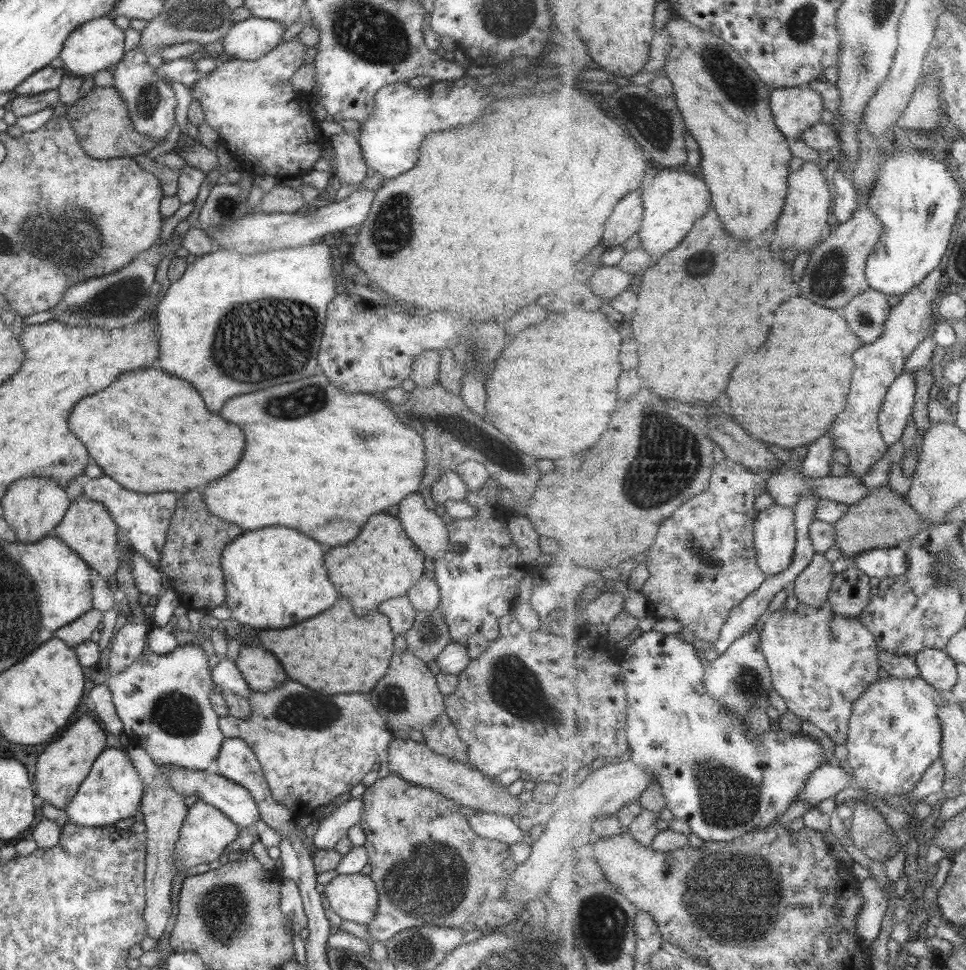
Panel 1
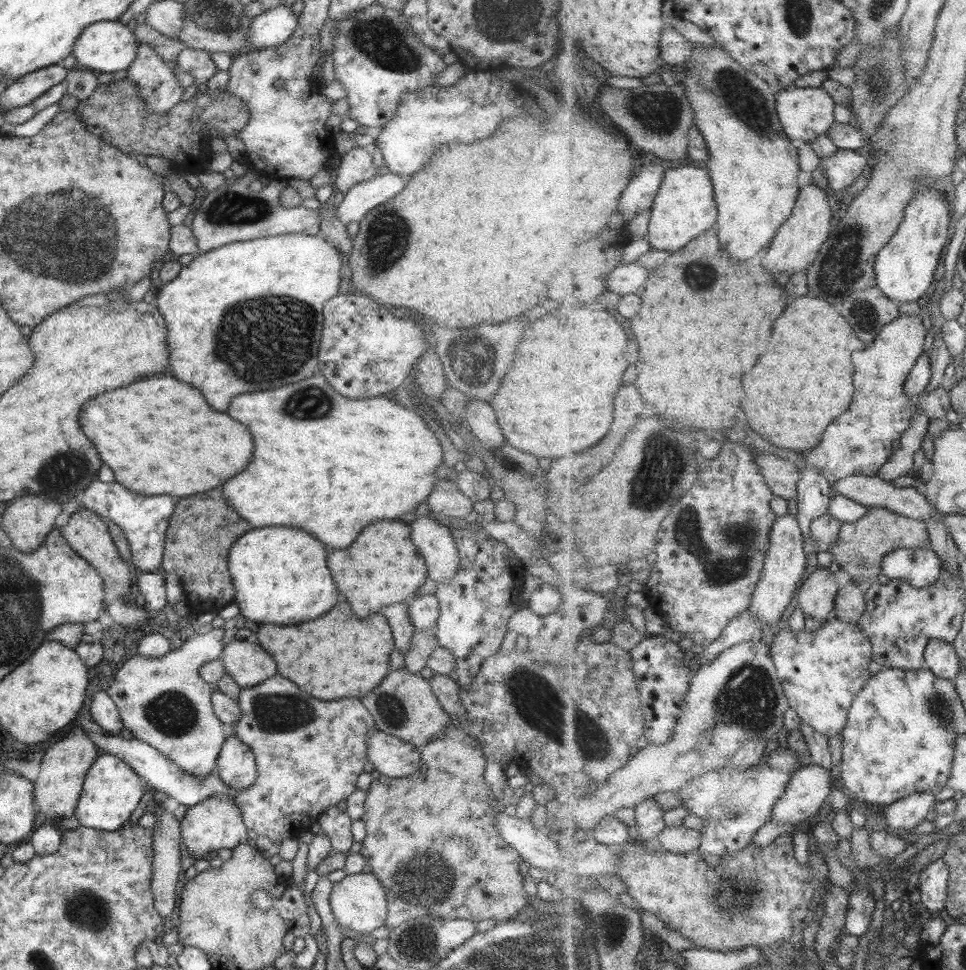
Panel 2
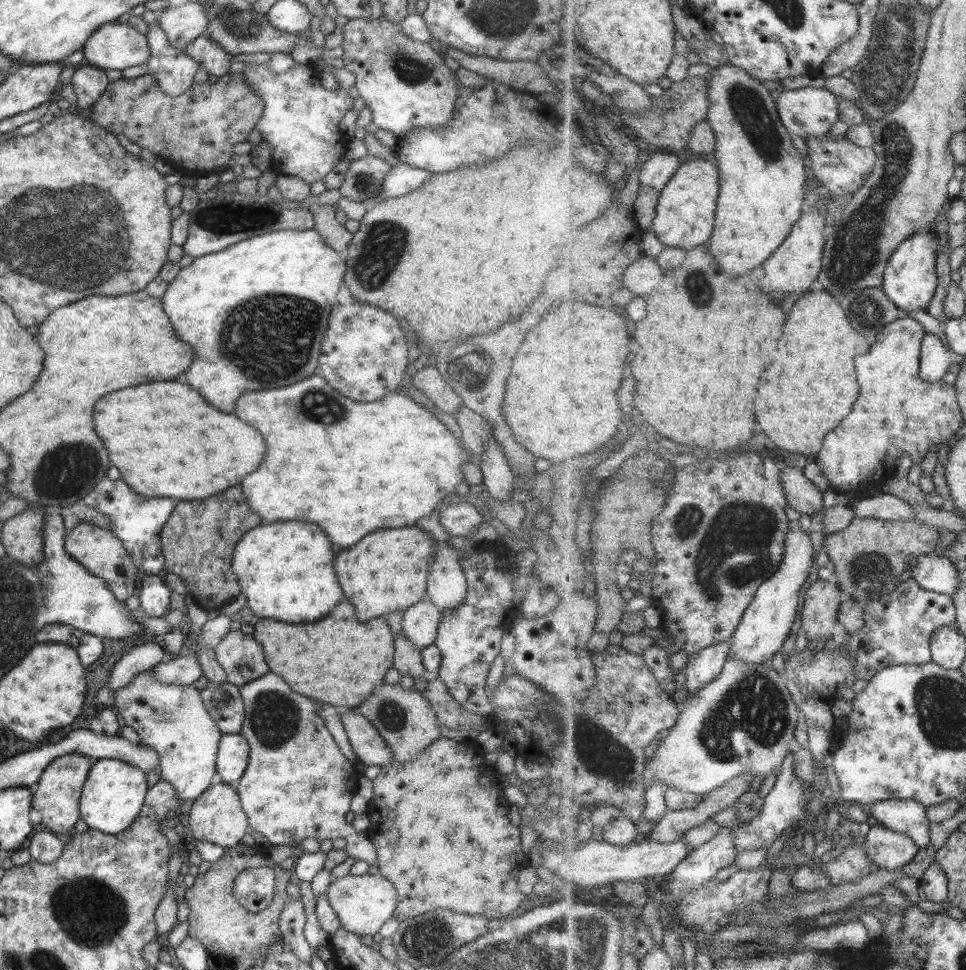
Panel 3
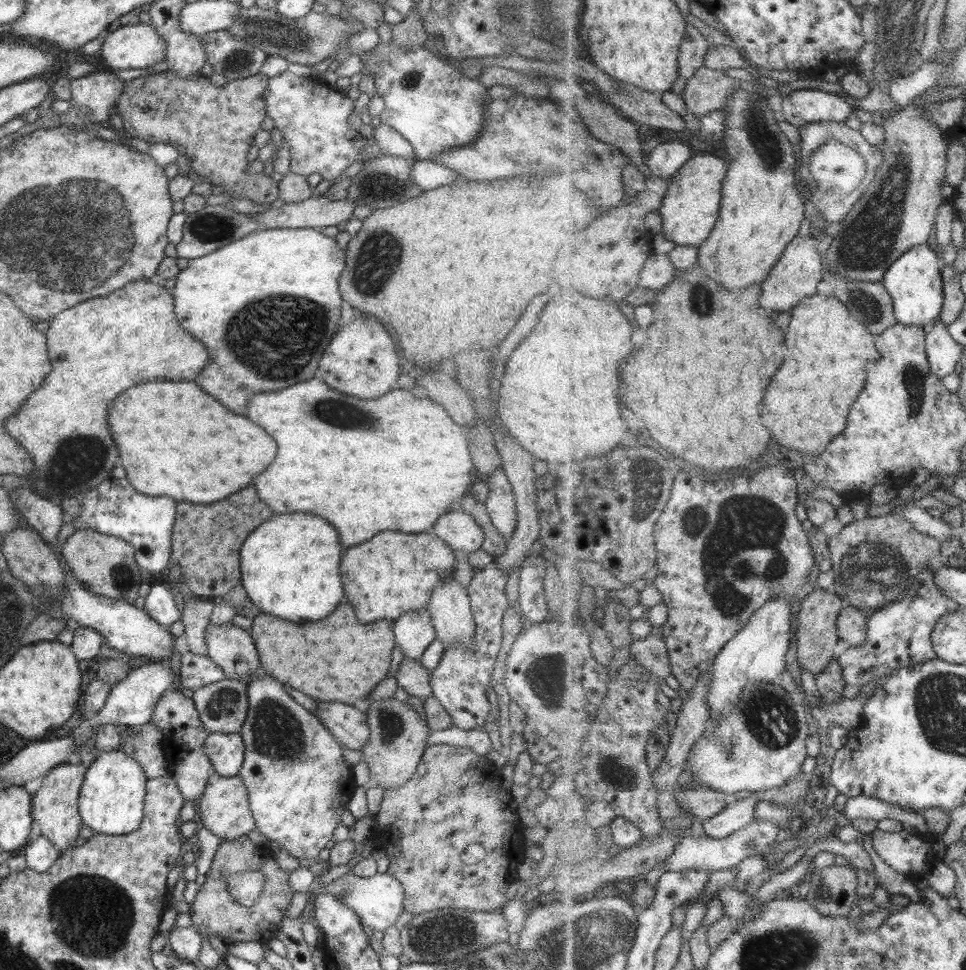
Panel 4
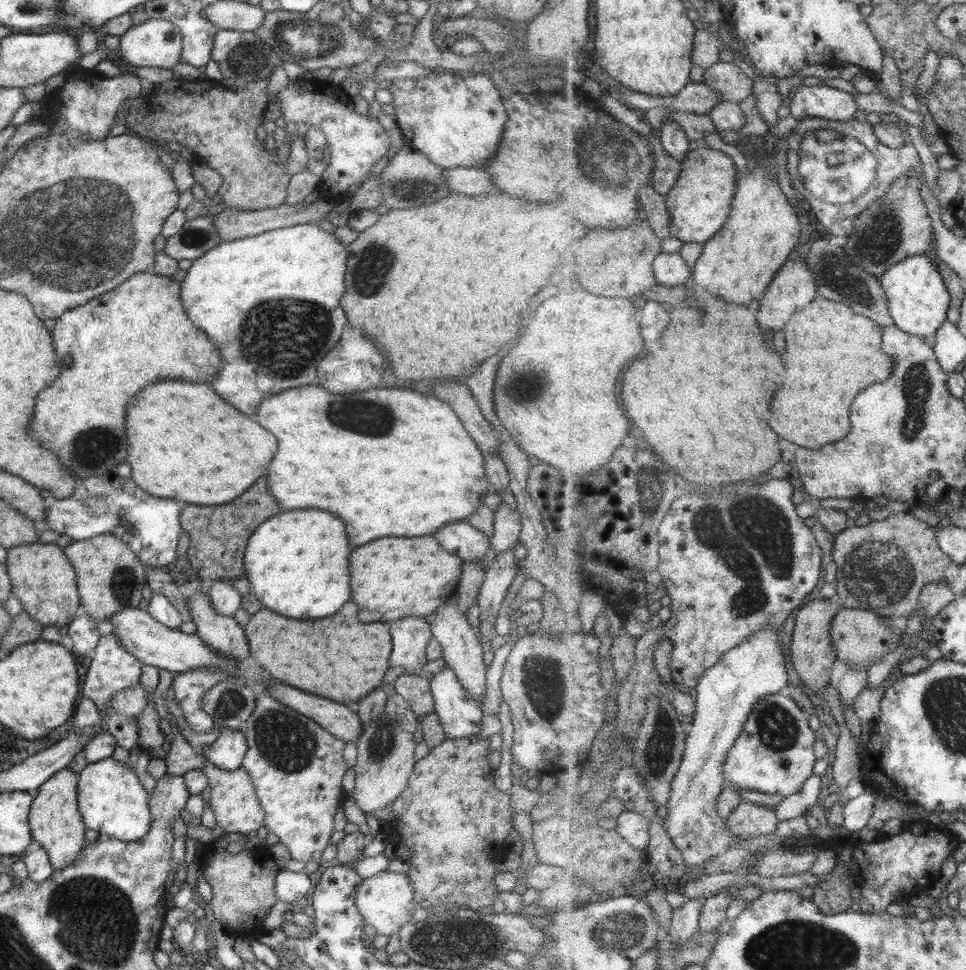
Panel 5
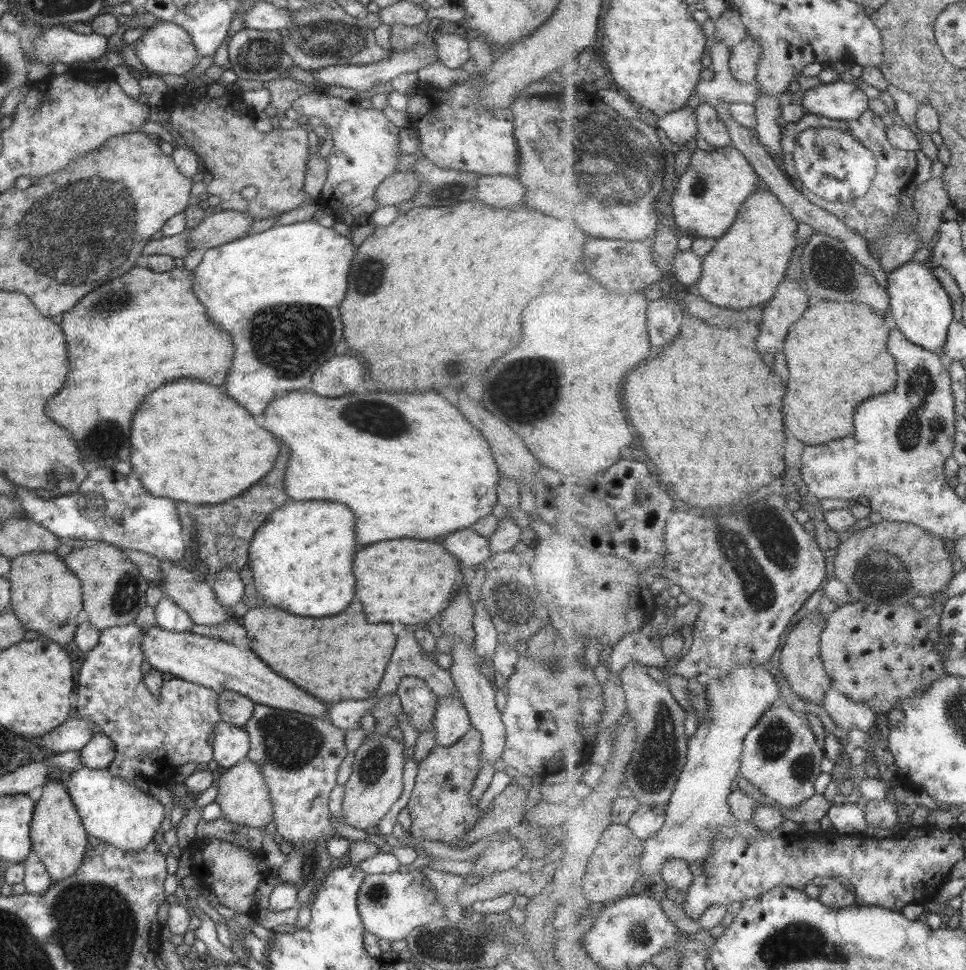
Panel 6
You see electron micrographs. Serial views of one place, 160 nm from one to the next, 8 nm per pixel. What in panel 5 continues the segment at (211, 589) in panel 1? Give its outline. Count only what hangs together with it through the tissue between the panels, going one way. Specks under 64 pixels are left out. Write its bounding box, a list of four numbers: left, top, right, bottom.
[179,480,281,594]

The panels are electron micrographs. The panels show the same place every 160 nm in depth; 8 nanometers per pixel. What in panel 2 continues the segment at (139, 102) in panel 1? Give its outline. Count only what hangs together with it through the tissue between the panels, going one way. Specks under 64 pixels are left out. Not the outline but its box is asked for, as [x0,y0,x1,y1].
[125,44,183,114]

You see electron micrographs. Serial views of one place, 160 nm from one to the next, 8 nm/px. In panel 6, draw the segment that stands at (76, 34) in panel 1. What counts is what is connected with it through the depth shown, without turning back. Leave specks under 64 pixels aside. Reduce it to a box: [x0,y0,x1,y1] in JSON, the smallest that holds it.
[133,21,196,80]

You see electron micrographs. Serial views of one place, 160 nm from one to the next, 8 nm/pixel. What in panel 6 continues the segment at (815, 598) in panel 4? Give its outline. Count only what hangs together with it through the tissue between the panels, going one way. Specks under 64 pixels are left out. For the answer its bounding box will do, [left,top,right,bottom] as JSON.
[780,613,834,705]

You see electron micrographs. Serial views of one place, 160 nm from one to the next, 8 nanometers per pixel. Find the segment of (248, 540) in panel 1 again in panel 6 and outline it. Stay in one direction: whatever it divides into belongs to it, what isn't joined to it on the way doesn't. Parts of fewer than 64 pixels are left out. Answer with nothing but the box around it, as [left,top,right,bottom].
[247,502,353,616]

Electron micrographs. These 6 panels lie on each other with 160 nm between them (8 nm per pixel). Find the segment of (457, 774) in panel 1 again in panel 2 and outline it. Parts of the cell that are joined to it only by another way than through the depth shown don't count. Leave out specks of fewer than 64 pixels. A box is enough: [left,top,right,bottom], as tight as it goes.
[367,730,419,779]

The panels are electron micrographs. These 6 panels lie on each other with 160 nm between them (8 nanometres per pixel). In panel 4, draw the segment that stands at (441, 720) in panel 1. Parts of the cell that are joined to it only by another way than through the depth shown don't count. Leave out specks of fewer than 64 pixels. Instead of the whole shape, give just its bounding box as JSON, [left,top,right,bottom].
[371,744,530,915]

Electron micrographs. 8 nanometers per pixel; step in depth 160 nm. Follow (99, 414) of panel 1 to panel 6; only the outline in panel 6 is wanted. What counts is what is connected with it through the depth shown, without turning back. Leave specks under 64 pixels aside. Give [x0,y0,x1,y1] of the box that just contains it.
[128,380,279,505]

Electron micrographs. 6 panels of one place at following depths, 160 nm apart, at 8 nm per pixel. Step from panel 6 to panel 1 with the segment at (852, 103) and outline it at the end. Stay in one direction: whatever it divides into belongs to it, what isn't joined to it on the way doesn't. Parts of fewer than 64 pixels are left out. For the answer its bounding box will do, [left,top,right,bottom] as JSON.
[770,86,826,140]

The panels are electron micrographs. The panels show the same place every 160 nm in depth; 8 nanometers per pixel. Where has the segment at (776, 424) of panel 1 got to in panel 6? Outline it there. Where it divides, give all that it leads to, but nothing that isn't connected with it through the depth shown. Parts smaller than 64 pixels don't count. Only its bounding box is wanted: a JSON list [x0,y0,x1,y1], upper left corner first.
[785,300,898,445]

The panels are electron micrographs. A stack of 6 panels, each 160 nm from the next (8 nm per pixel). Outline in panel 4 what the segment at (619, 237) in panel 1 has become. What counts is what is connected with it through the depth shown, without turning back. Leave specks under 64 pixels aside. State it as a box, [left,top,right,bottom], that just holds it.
[647,140,694,180]

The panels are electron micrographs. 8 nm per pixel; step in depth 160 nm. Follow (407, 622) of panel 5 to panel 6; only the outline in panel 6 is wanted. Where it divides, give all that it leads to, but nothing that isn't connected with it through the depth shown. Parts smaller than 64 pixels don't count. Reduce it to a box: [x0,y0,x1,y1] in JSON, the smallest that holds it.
[375,630,458,698]

